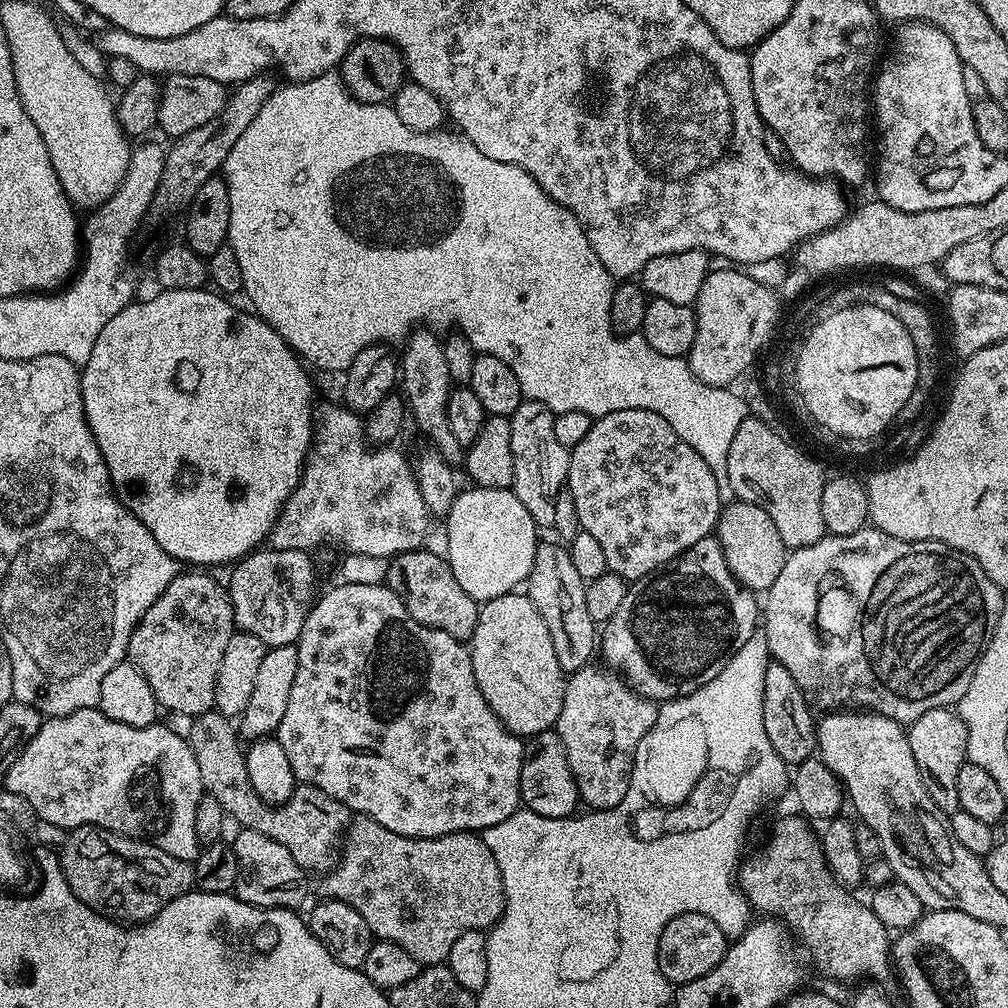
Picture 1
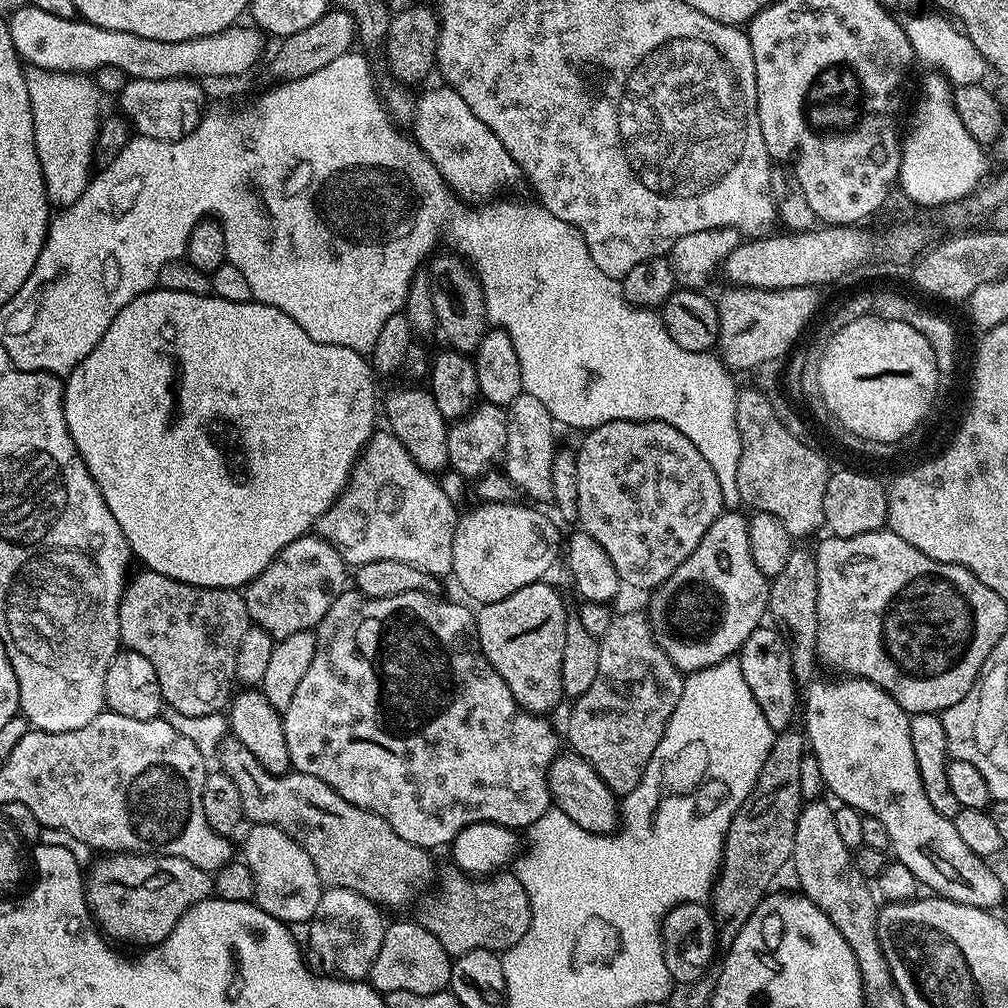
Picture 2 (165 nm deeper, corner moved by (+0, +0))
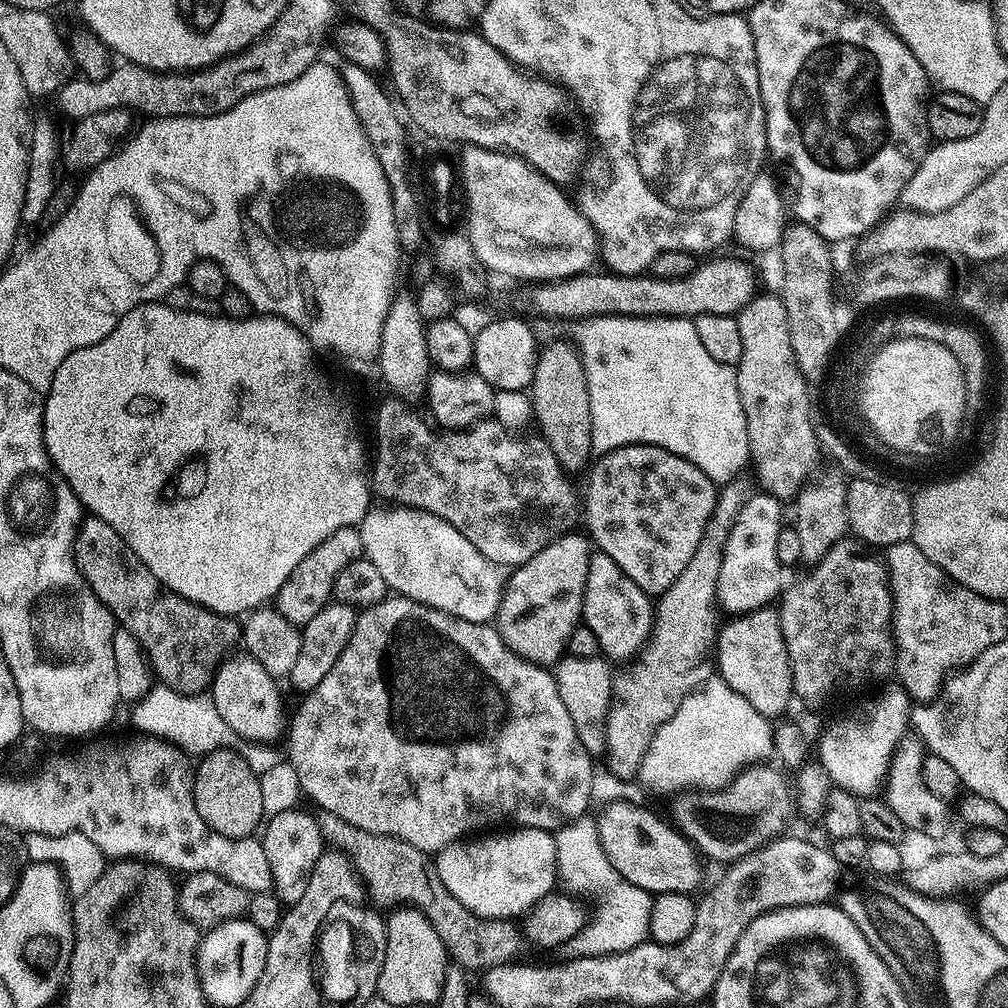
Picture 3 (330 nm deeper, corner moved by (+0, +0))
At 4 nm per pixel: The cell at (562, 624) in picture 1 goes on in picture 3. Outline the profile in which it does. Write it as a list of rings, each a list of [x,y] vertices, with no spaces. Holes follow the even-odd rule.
[[[565,654],[556,661],[554,675],[558,694],[574,722],[574,730],[578,730],[578,742],[586,746],[589,756],[603,757],[606,752],[606,718],[612,705],[613,665],[600,654],[594,657]]]

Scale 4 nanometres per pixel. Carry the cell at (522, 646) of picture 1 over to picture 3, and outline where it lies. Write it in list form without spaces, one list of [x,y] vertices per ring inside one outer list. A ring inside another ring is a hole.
[[[569,530],[538,550],[530,562],[511,569],[512,577],[507,577],[494,627],[514,654],[541,666],[555,665],[565,655],[571,632],[584,615],[586,570],[593,551],[587,535],[579,536],[576,530]]]

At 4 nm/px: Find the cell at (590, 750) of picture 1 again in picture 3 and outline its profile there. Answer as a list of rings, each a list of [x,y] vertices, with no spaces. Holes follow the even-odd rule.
[[[737,478],[723,485],[717,491],[716,505],[706,522],[706,530],[702,530],[702,542],[698,542],[698,550],[694,550],[694,558],[686,562],[686,570],[678,574],[678,578],[655,601],[654,619],[651,633],[638,655],[612,678],[612,705],[606,718],[606,761],[608,768],[620,780],[635,777],[642,766],[642,758],[646,758],[646,750],[658,731],[678,710],[681,702],[701,688],[707,680],[714,676],[714,649],[716,647],[716,612],[718,613],[718,572],[722,570],[722,554],[726,546],[726,538],[730,538],[730,530],[736,521],[738,510],[748,501],[750,489],[744,478]]]

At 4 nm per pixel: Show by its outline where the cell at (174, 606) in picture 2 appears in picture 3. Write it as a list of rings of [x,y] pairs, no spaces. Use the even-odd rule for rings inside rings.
[[[88,514],[81,519],[72,554],[76,557],[76,567],[81,576],[96,597],[112,612],[117,625],[130,630],[130,634],[138,638],[142,650],[148,655],[148,663],[152,665],[155,679],[191,696],[203,693],[212,683],[216,665],[237,647],[242,636],[241,625],[233,617],[220,616],[209,608],[203,608],[200,604],[174,594],[165,584],[158,582],[158,578],[154,578],[154,574],[150,574],[150,570],[140,561],[138,554],[134,554],[127,542],[110,525],[102,522],[102,518]]]

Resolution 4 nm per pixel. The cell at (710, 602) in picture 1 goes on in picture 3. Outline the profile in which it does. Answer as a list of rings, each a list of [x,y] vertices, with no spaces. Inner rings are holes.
[[[760,490],[757,493],[757,496],[756,493],[749,495],[742,510],[738,510],[722,554],[722,570],[718,572],[716,599],[719,607],[723,611],[725,608],[728,614],[753,612],[769,607],[781,595],[782,585],[785,583],[785,569],[778,562],[777,550],[778,534],[785,523],[785,505],[768,492]]]

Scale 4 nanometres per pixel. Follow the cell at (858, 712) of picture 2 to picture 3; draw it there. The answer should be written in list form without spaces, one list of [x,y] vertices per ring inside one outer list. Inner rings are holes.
[[[896,682],[884,687],[853,712],[838,717],[820,736],[818,761],[835,787],[845,788],[857,798],[875,797],[883,789],[894,750],[910,728],[914,704],[908,693]]]

